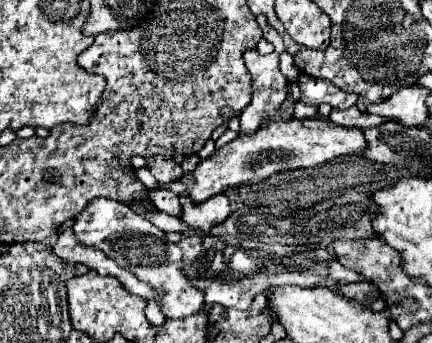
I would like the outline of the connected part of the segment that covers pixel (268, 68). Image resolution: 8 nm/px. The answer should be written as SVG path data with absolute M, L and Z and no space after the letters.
M256 50L244 52L246 68L252 76L252 102L239 115L242 136L256 132L266 120L270 120L288 94L288 80L278 70L278 54L260 56Z

